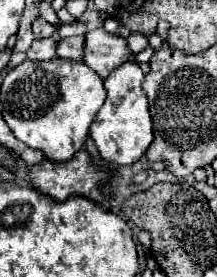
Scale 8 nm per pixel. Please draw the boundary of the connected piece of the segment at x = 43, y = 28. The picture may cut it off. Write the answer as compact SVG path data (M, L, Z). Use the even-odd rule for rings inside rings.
M39 18L39 20L33 24L33 36L35 36L35 40L39 40L39 38L49 38L55 30L57 30L57 28L51 26L49 22L45 22L43 18Z

